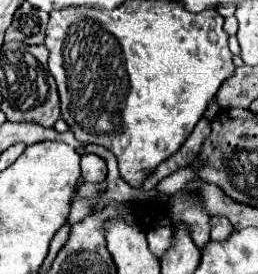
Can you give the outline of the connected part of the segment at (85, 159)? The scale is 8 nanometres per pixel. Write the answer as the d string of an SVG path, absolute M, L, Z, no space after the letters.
M96 154L82 156L82 178L90 184L100 184L106 180L106 162Z

